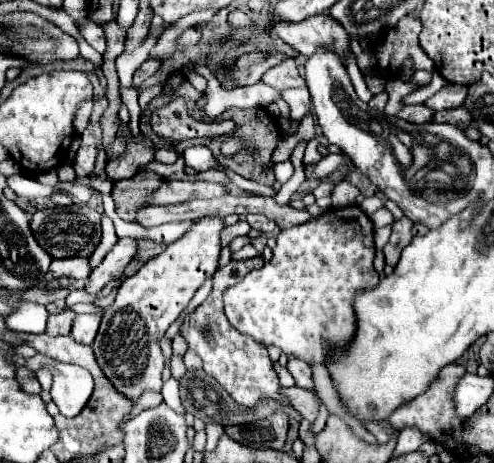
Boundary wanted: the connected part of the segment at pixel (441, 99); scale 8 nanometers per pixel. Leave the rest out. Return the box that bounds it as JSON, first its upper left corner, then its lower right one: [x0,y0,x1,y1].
[425,83,467,111]

